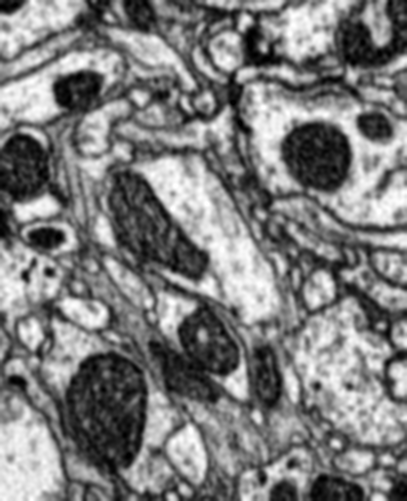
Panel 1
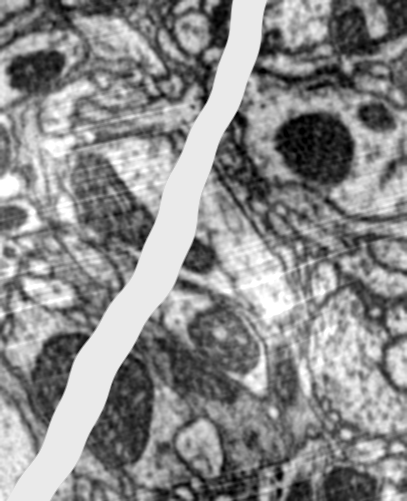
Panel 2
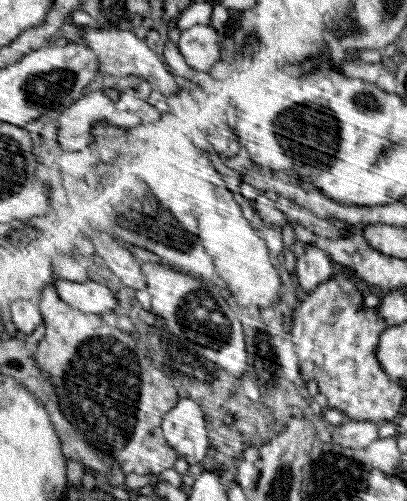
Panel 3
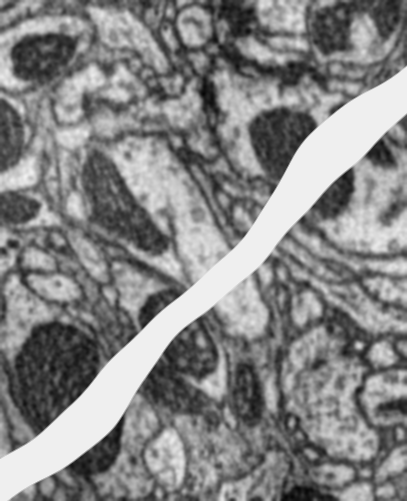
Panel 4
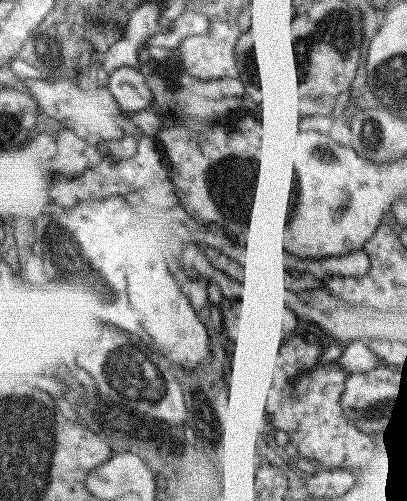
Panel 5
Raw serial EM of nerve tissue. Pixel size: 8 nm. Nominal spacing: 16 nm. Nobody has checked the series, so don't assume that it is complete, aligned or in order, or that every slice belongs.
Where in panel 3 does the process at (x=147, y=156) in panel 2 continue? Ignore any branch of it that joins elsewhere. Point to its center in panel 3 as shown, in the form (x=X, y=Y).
(x=165, y=196)

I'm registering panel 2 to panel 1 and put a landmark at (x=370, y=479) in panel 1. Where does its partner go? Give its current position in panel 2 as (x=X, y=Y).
(x=381, y=469)

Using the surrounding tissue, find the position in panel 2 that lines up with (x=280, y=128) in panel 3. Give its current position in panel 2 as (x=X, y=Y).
(x=287, y=142)

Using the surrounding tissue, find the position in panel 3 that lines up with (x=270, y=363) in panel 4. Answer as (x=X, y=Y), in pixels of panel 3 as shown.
(x=285, y=329)

